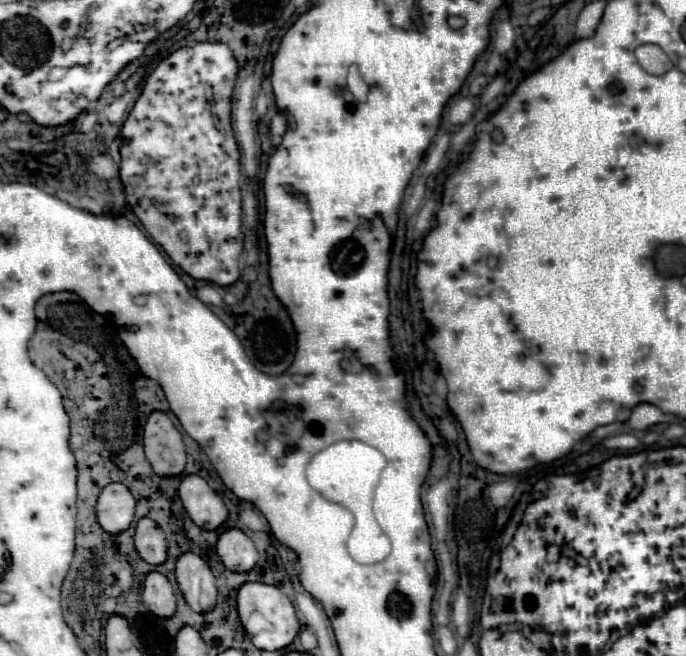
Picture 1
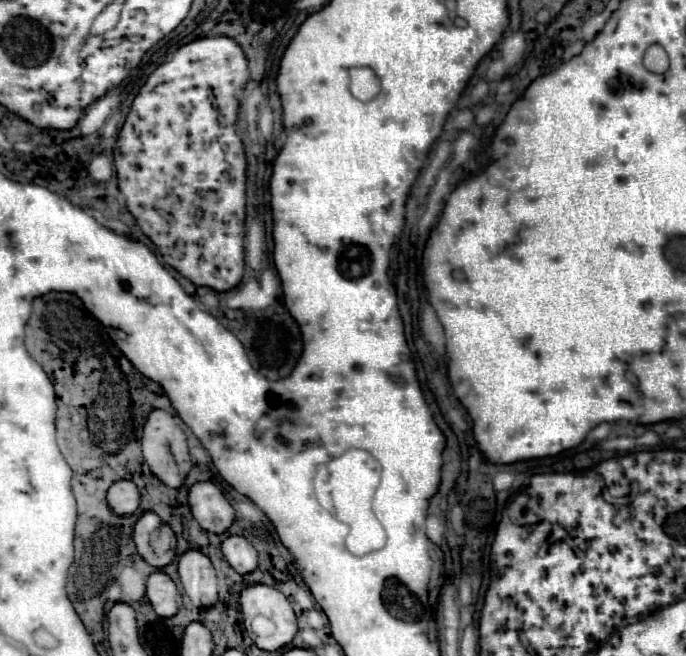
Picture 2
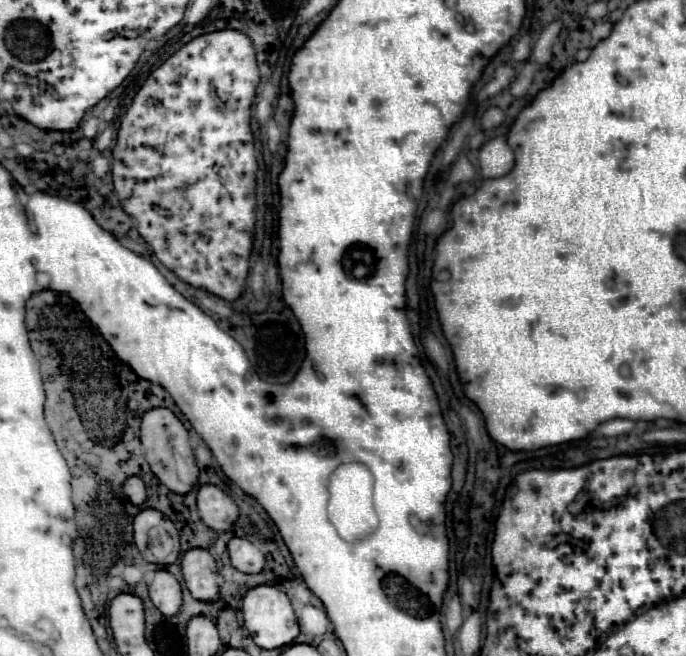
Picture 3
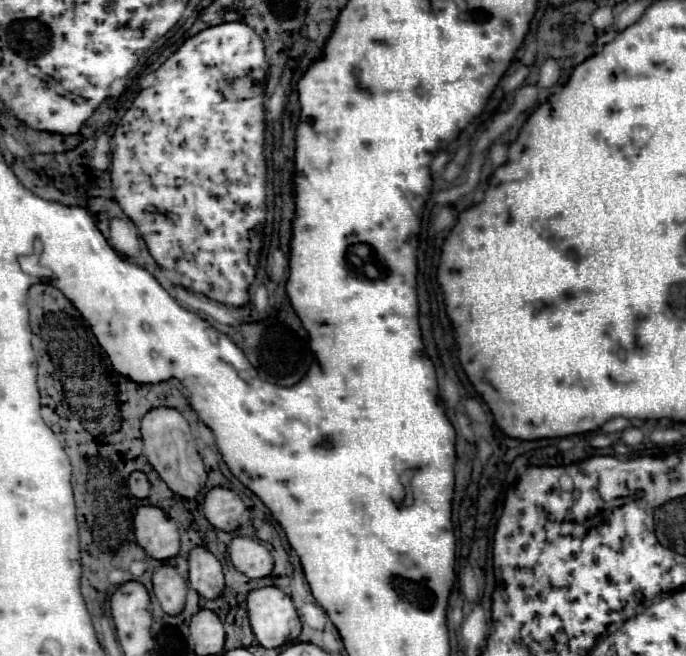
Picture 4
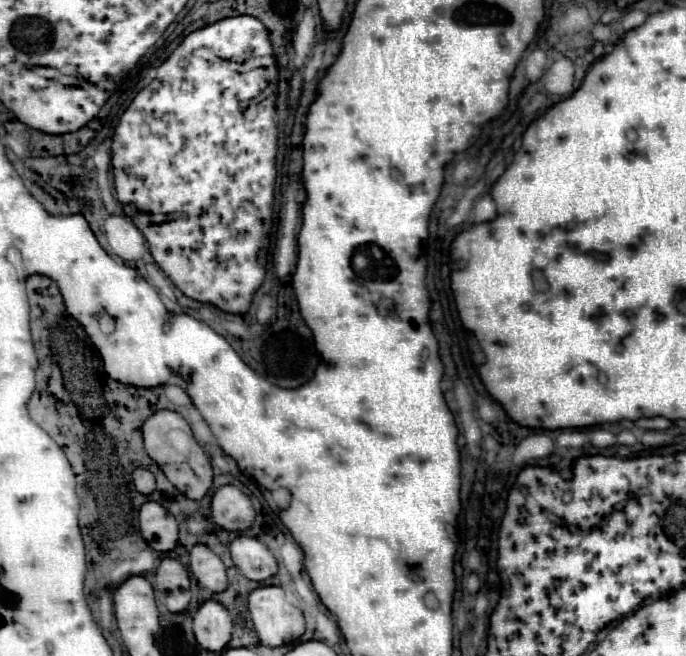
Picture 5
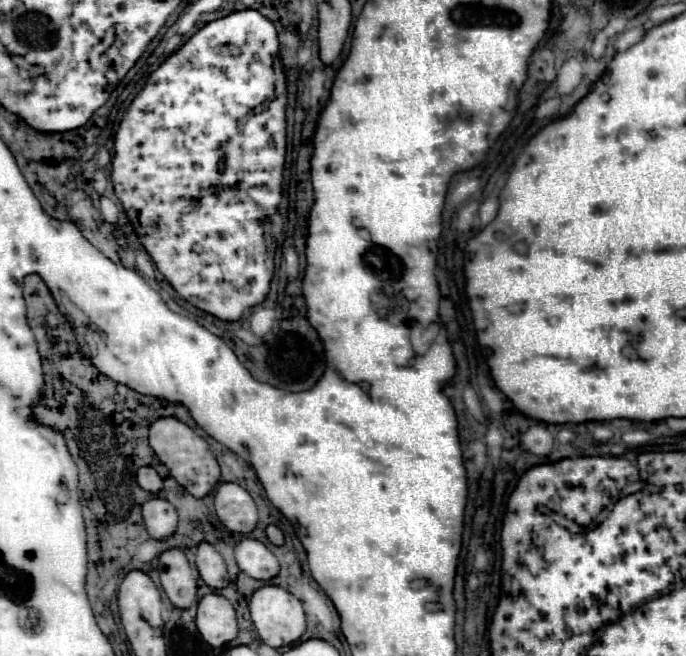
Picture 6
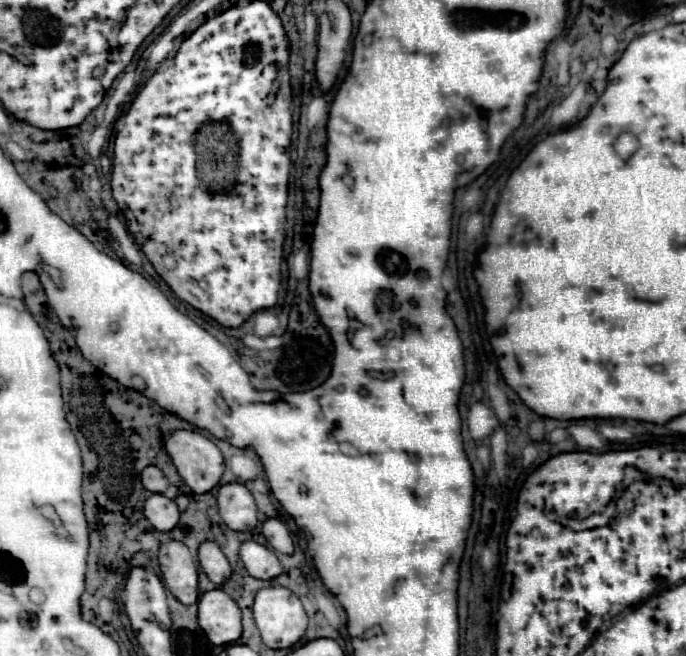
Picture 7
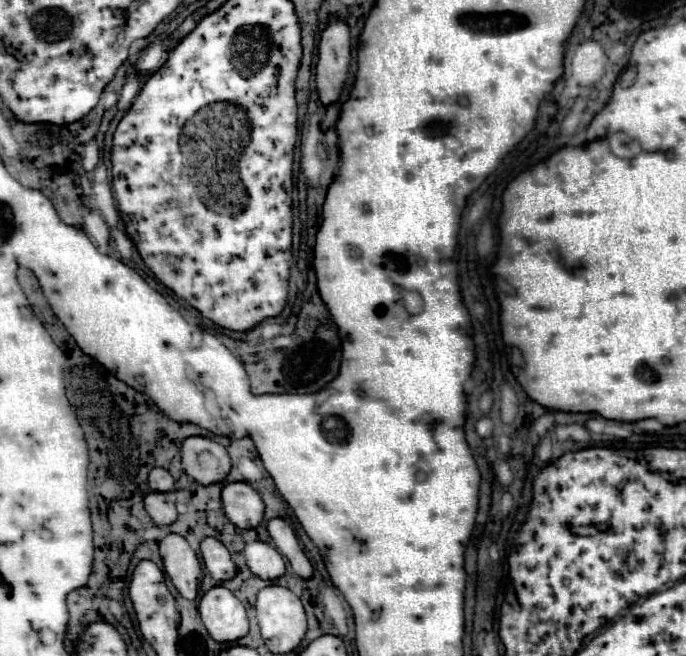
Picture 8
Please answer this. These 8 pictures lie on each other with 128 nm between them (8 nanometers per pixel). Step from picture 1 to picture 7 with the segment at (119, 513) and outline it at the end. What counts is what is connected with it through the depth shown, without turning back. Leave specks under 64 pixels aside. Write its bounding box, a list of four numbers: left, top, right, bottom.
[142,466,168,494]

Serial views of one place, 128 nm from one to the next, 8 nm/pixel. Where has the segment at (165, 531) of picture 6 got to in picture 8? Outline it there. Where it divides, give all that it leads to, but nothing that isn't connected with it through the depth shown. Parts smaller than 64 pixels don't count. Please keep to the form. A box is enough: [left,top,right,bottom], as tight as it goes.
[144,492,178,524]

